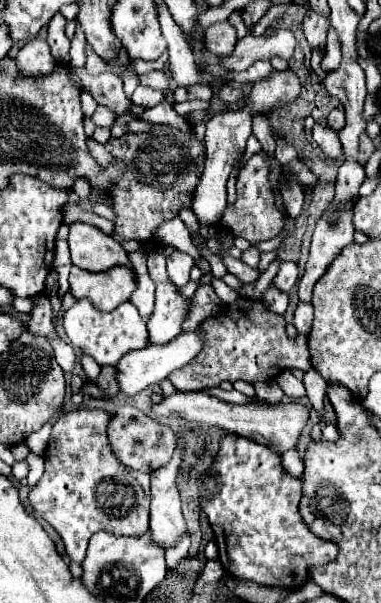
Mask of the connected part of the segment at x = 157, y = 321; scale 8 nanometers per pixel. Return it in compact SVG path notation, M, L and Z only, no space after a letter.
M155 249L149 251L147 253L147 267L149 267L151 279L157 285L155 311L147 321L149 343L165 345L179 335L181 323L187 315L187 307L189 307L191 299L183 297L179 293L179 287L175 287L175 283L171 283L171 279L167 277L163 253L159 253Z

